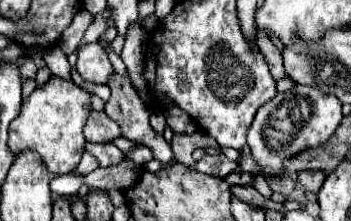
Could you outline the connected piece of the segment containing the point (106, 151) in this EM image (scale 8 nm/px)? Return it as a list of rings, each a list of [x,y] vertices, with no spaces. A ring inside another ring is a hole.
[[[86,143],[86,151],[90,151],[96,159],[98,159],[98,163],[100,163],[100,167],[110,167],[110,165],[116,165],[116,163],[120,163],[120,161],[124,161],[124,153],[116,147],[116,145],[96,145],[96,143]]]

